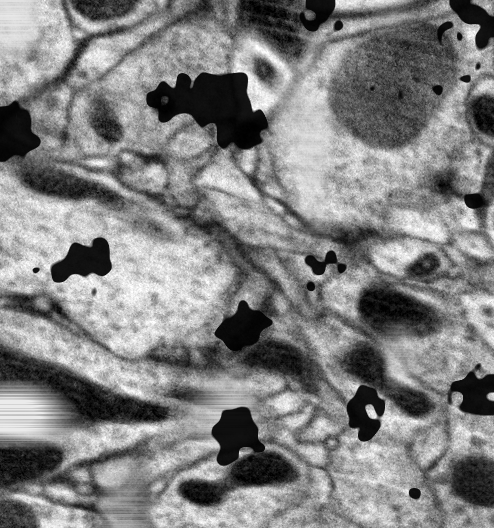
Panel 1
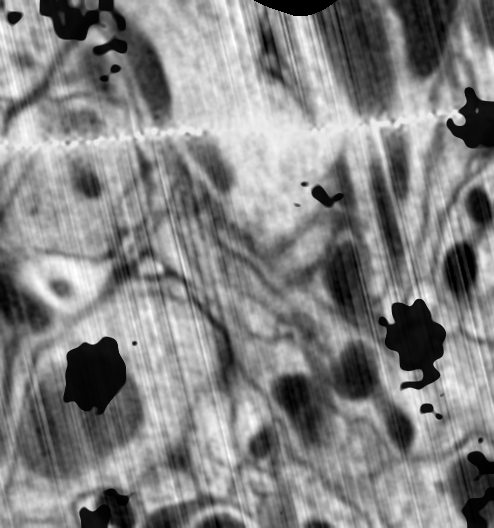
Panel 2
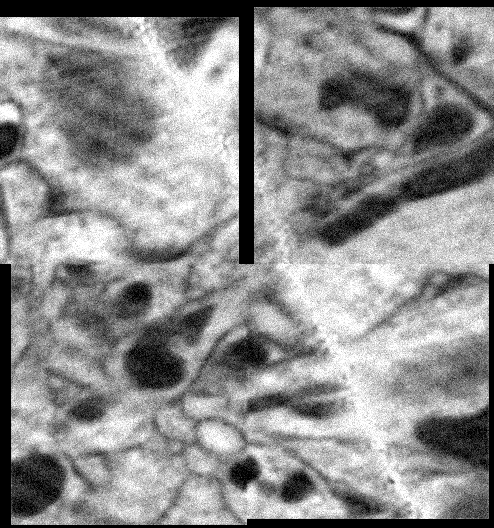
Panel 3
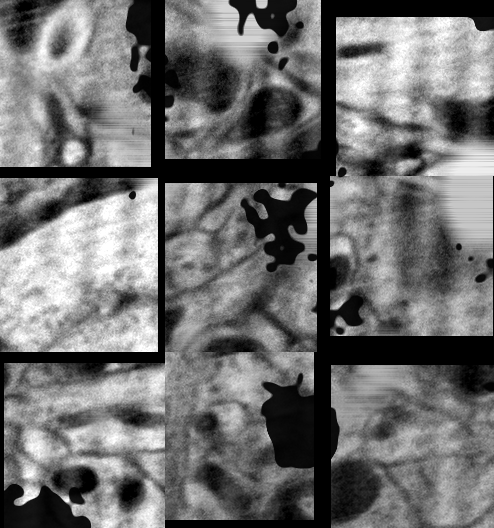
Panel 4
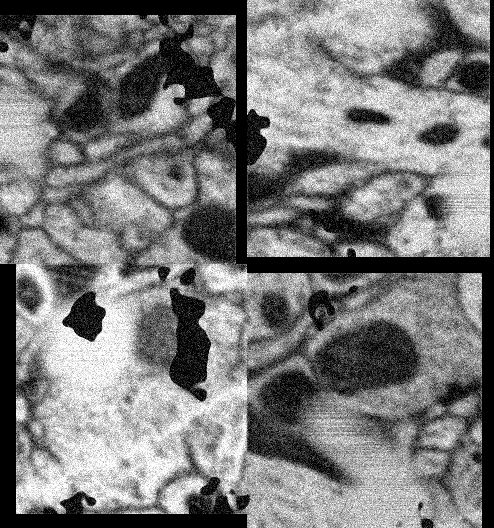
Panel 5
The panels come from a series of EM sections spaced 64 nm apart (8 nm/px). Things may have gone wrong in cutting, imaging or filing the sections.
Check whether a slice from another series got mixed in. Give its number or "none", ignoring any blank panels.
none

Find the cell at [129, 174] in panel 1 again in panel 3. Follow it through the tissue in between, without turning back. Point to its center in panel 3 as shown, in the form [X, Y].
[312, 169]

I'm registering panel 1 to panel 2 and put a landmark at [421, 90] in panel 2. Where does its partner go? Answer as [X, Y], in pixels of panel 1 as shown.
[76, 452]

